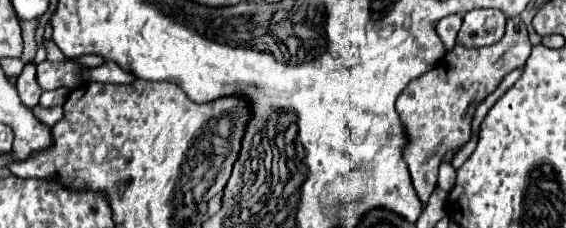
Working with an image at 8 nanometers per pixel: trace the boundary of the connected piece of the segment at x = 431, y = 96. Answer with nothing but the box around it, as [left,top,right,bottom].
[397,17,531,209]

